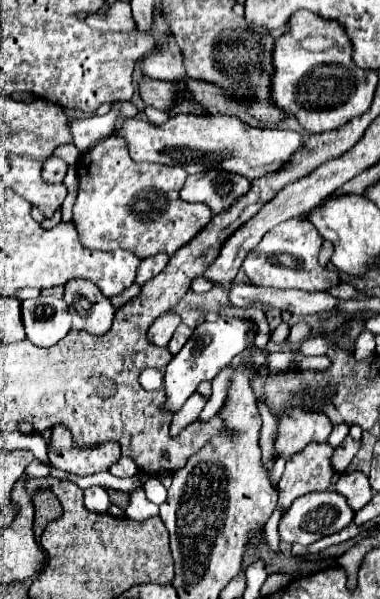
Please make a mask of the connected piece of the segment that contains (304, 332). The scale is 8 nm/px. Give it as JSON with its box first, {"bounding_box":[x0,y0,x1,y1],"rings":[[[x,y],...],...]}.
{"bounding_box":[289,321,311,341],"rings":[[[299,321],[291,327],[291,333],[289,333],[289,341],[301,341],[301,339],[307,339],[311,335],[311,325],[305,323],[305,321]]]}

